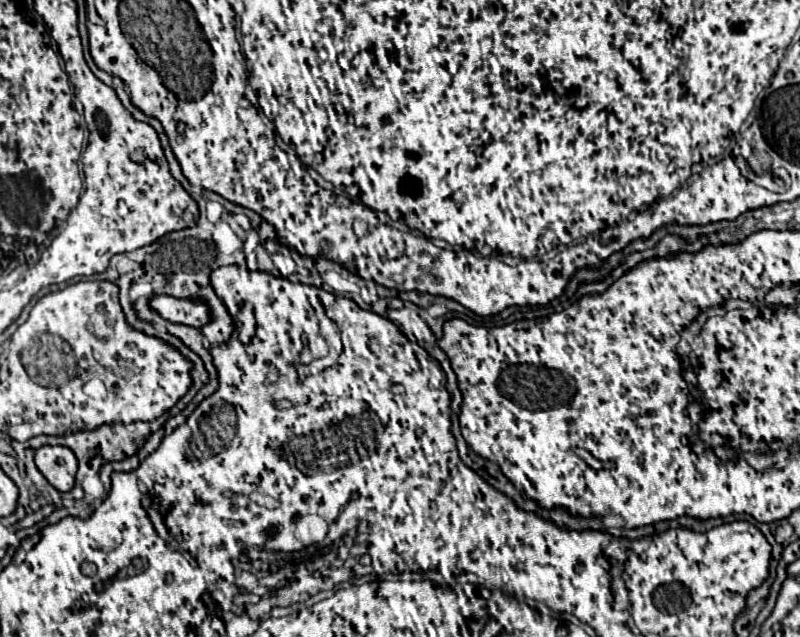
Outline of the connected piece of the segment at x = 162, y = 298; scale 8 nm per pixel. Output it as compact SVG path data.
M154 295L150 299L150 309L154 309L160 317L172 323L180 323L196 329L208 323L210 319L208 307L196 305L194 301L188 301L188 299L176 299L170 295Z

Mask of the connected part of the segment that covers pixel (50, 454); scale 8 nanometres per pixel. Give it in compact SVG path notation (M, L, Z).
M44 445L34 455L38 471L48 479L50 485L54 485L58 491L70 491L74 485L76 475L76 457L70 449L58 445Z

